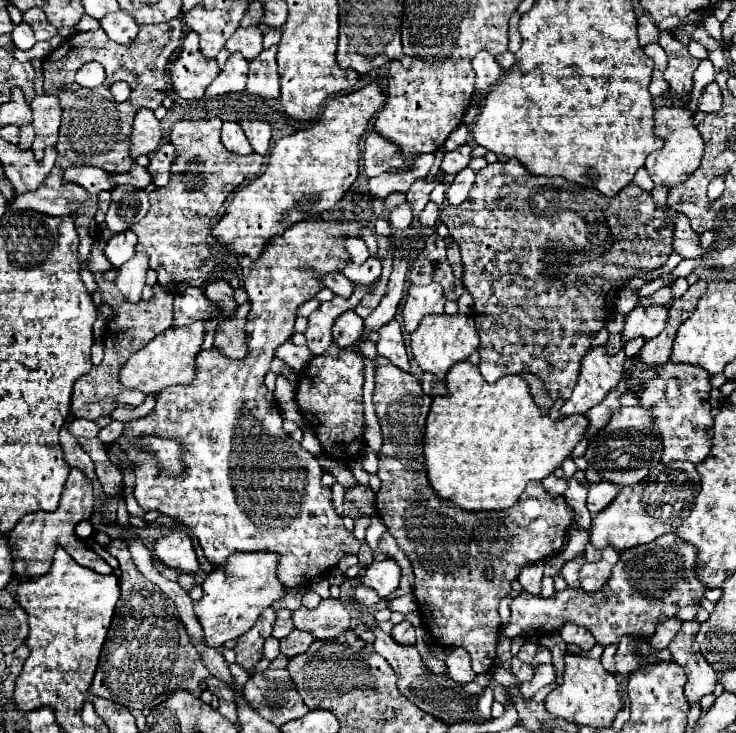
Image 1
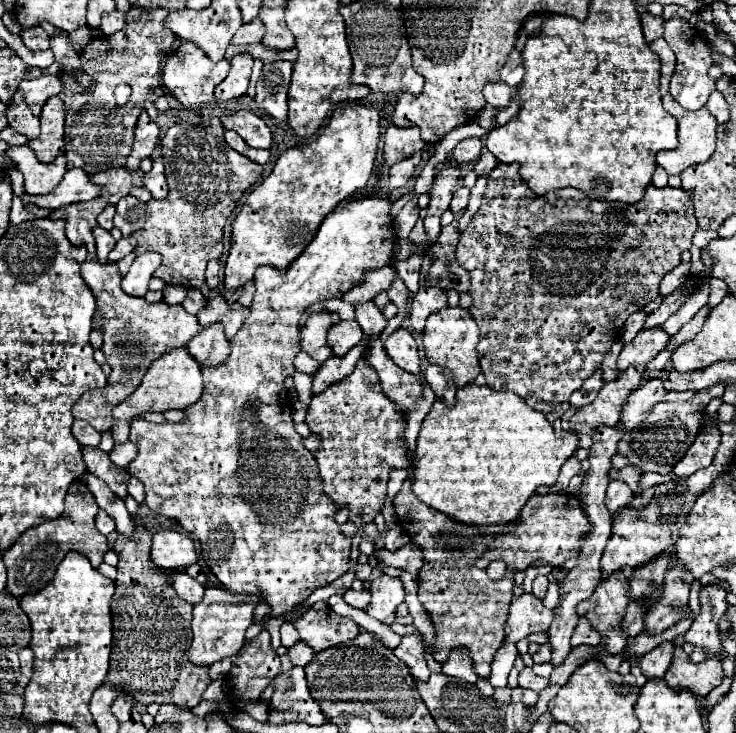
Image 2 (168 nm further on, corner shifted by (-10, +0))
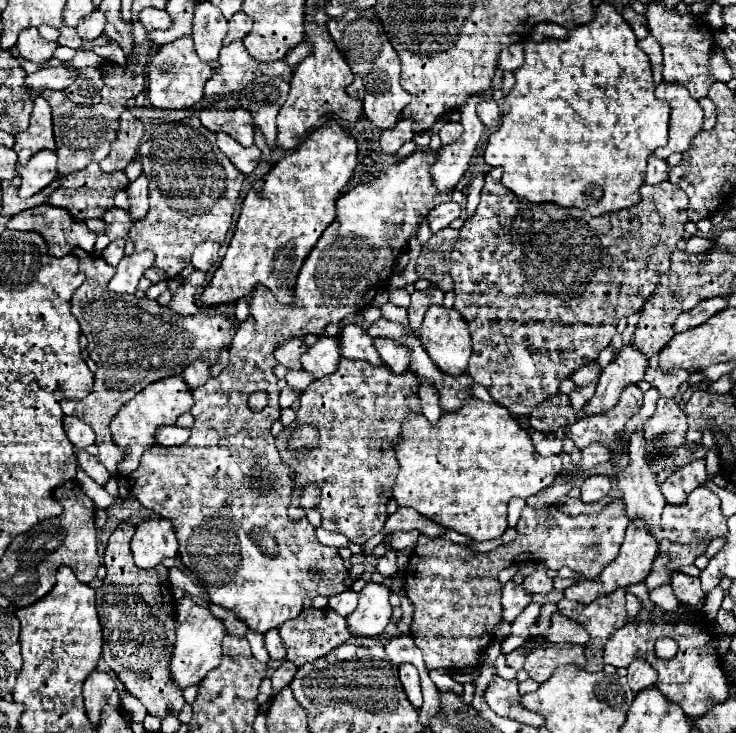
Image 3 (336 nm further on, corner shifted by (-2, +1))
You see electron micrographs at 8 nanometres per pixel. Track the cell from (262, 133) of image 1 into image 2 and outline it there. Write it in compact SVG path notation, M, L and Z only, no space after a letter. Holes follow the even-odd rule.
M236 111L232 115L226 115L222 117L222 125L226 129L234 129L250 147L256 147L256 149L272 147L270 127L250 111Z

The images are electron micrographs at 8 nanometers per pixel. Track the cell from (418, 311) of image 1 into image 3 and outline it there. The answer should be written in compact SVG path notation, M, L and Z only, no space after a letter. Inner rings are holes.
M430 286L426 290L414 290L412 294L412 302L408 306L408 320L410 320L410 328L418 330L424 318L424 312L434 306L434 304L442 304L444 302L444 292L436 286Z

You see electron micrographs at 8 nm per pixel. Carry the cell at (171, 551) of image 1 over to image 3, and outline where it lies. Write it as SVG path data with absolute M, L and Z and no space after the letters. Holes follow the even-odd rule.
M164 518L140 522L130 540L130 550L138 568L154 568L164 558L174 558L178 554L178 540L172 522Z

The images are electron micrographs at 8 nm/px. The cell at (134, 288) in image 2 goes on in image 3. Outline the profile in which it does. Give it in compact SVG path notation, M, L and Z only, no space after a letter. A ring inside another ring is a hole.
M152 250L134 252L130 256L124 256L124 260L116 266L116 274L110 280L108 288L120 294L134 294L138 280L144 276L146 268L150 268L154 262Z

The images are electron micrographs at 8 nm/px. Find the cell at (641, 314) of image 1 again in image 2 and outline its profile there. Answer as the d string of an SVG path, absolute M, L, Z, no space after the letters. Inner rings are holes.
M664 327L642 329L630 343L624 345L616 363L618 371L624 371L628 365L646 365L666 347L668 341L670 335L664 331Z

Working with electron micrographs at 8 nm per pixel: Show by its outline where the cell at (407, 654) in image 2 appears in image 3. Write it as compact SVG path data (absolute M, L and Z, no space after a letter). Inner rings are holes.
M402 664L398 668L398 676L400 676L400 682L404 686L404 692L406 692L408 700L410 700L410 704L414 708L420 708L422 706L422 690L420 690L418 670L412 664Z

